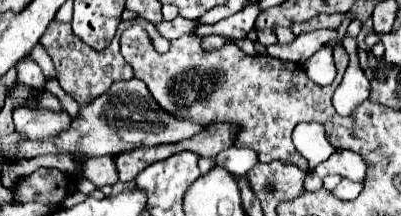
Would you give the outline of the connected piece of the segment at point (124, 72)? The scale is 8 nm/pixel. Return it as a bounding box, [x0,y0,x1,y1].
[39,18,169,106]

